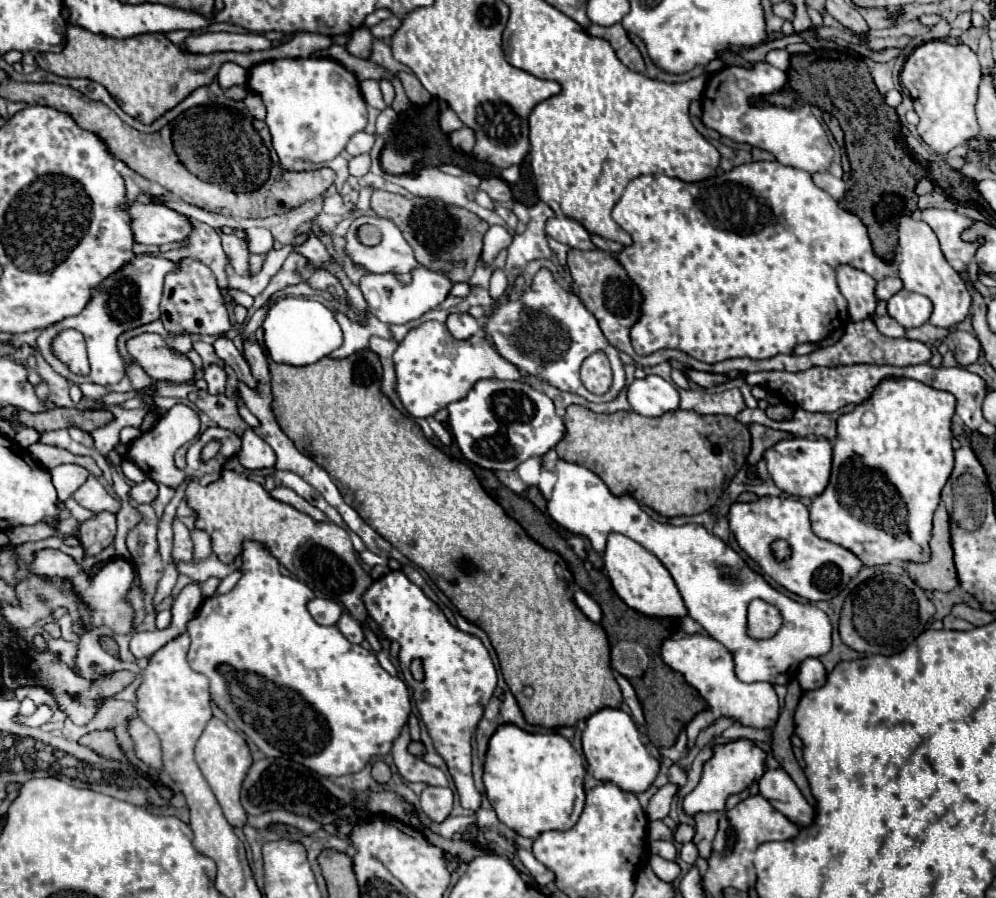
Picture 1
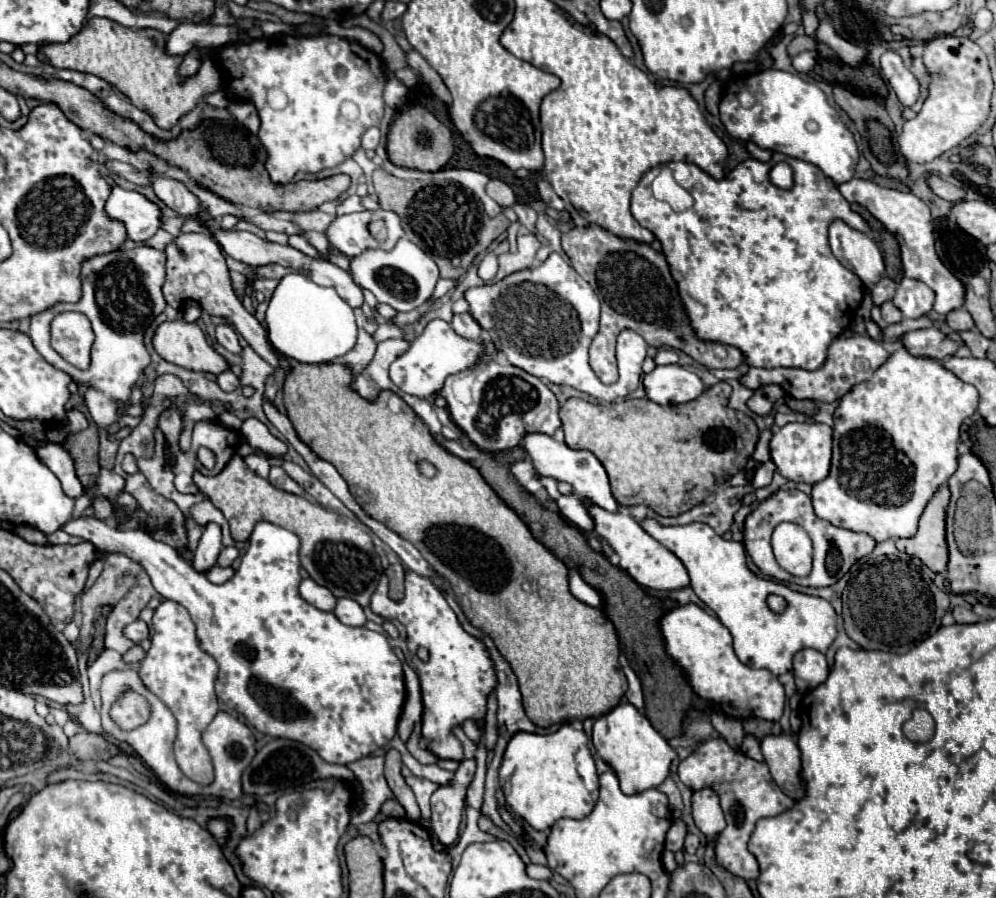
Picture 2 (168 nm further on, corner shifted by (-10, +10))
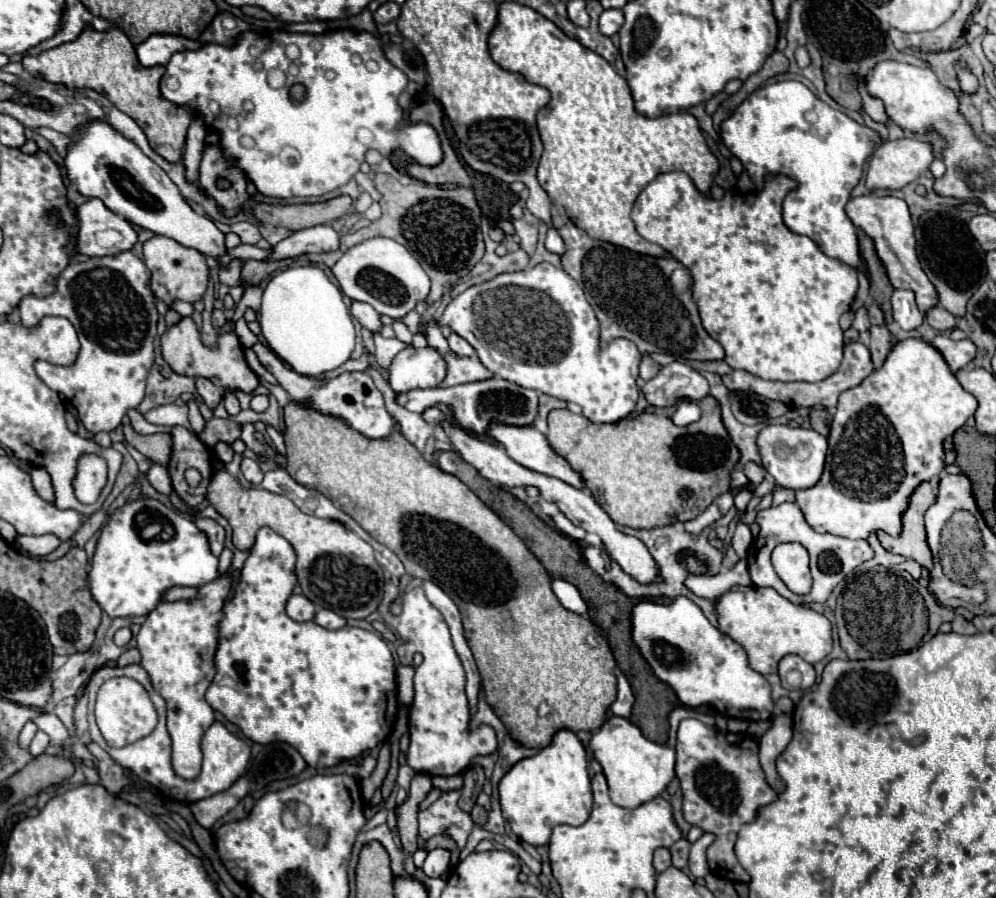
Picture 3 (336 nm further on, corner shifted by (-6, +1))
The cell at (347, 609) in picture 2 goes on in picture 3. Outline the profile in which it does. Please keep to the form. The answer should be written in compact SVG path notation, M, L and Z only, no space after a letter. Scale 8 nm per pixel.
M320 609L314 617L314 623L318 623L320 627L326 627L326 629L340 629L346 625L346 619L336 615L334 611L328 611L328 609Z

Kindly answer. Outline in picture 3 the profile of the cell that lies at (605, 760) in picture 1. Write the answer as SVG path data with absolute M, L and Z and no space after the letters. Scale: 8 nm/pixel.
M610 717L598 733L590 739L590 749L608 779L610 799L620 805L634 809L654 797L658 797L674 777L676 753L670 747L658 745L646 739L640 729L622 717Z

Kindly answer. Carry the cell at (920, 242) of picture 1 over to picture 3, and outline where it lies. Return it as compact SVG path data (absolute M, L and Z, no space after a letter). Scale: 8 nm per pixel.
M862 195L854 197L846 203L846 215L850 221L862 229L868 237L872 237L876 245L878 259L884 263L888 279L894 289L910 289L916 295L916 305L922 313L926 313L930 307L938 303L938 293L926 273L920 267L918 255L916 255L916 239L914 239L914 225L908 211L908 205L898 197L876 197L876 195Z

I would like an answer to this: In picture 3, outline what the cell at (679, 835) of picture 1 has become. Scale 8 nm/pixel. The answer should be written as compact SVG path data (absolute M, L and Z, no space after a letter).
M664 847L656 849L656 851L654 851L654 869L660 873L660 871L668 869L670 865L672 865L672 863L670 863L670 851L664 849Z

